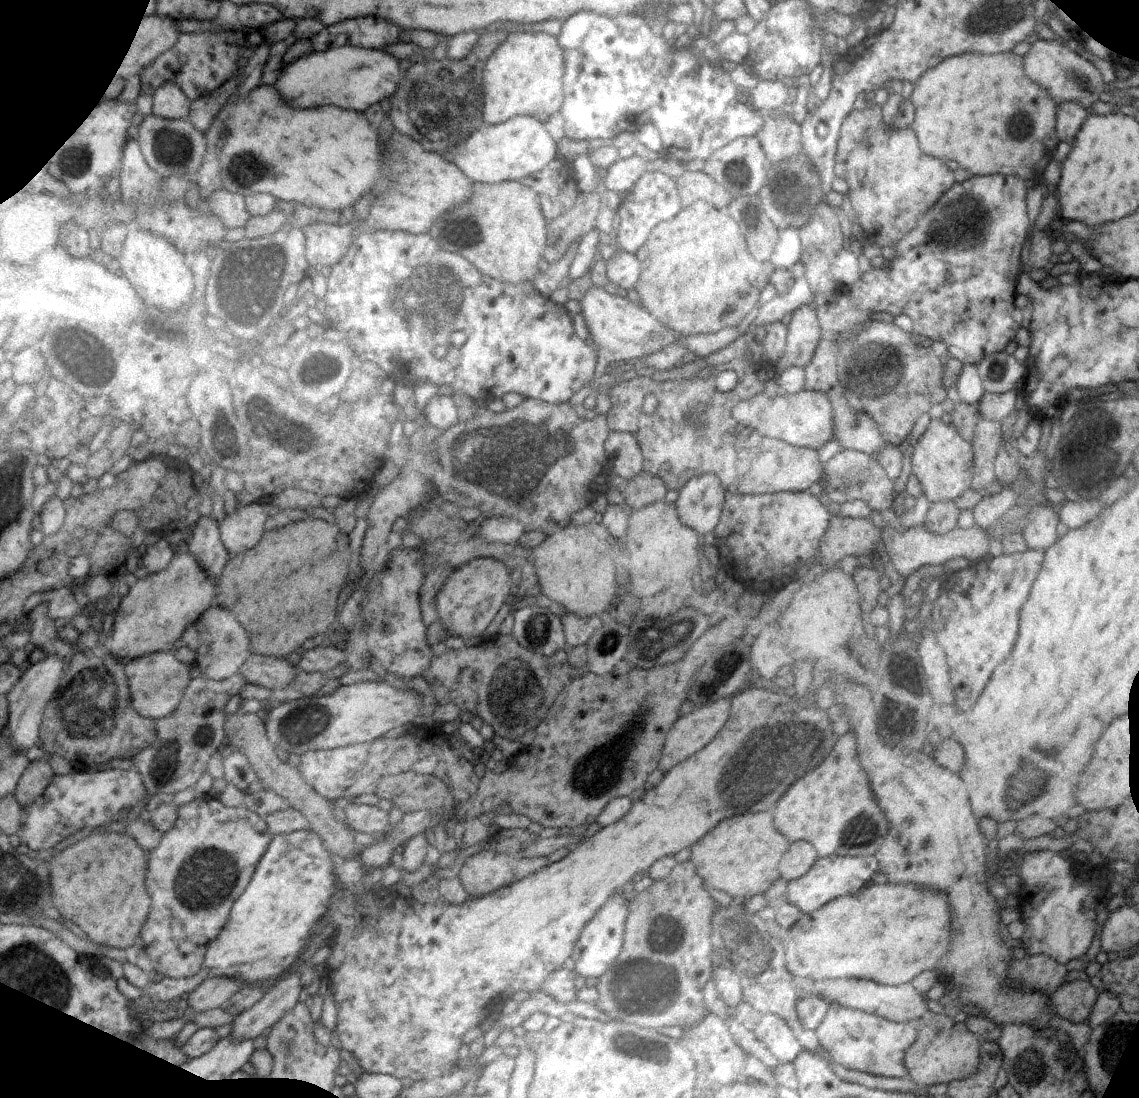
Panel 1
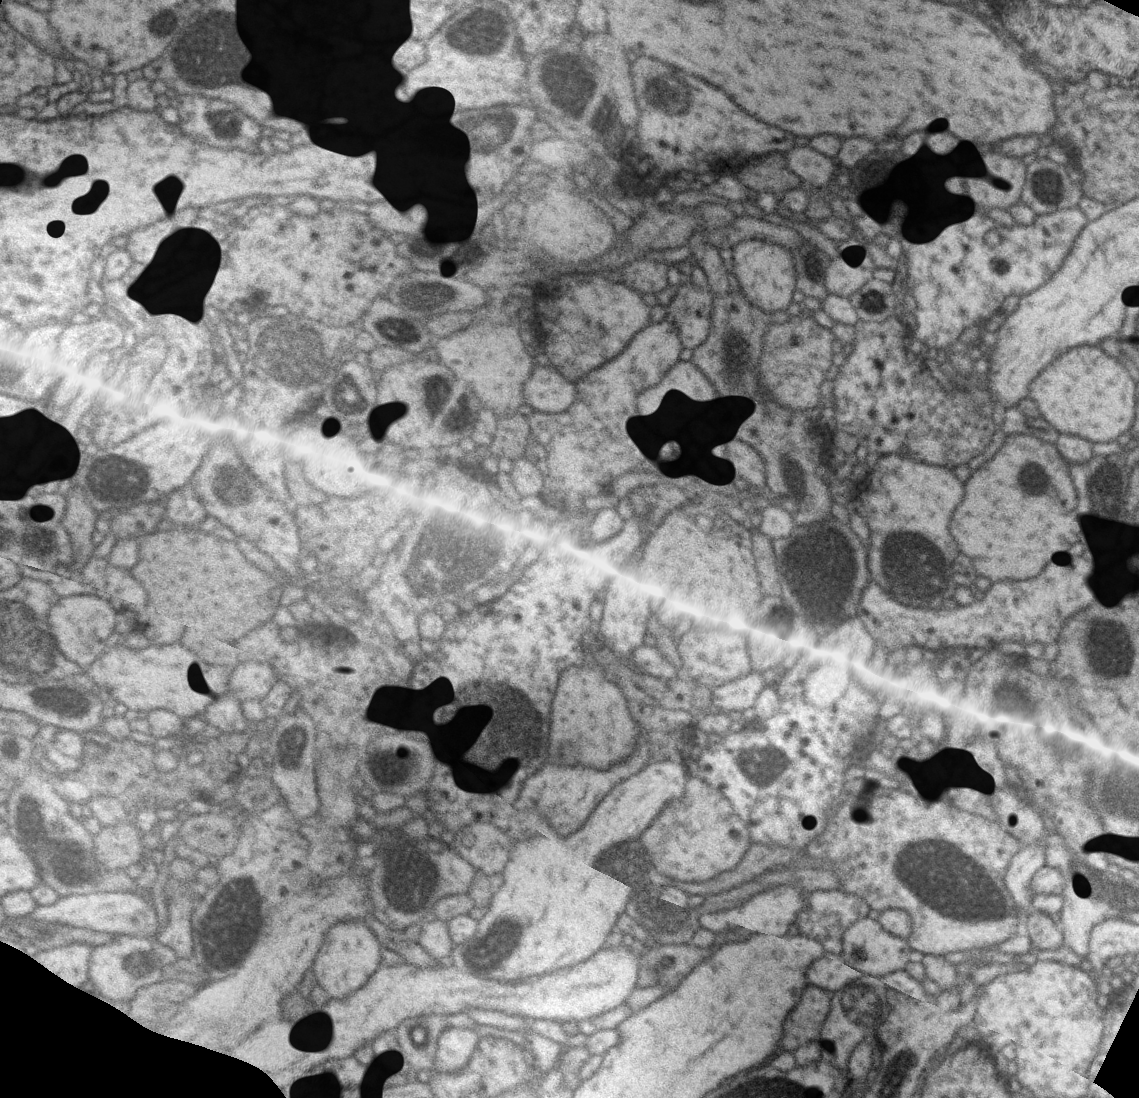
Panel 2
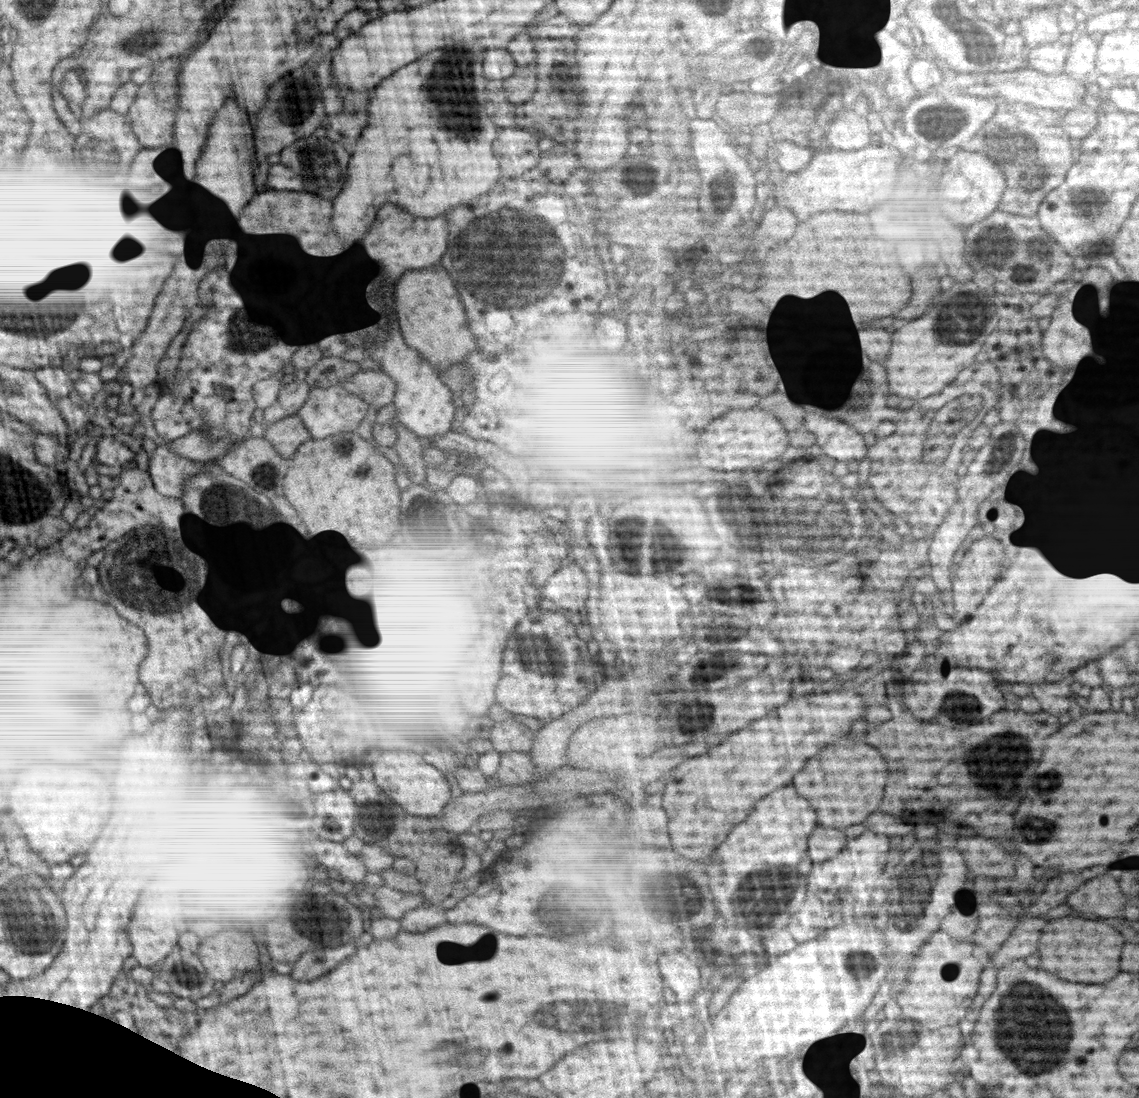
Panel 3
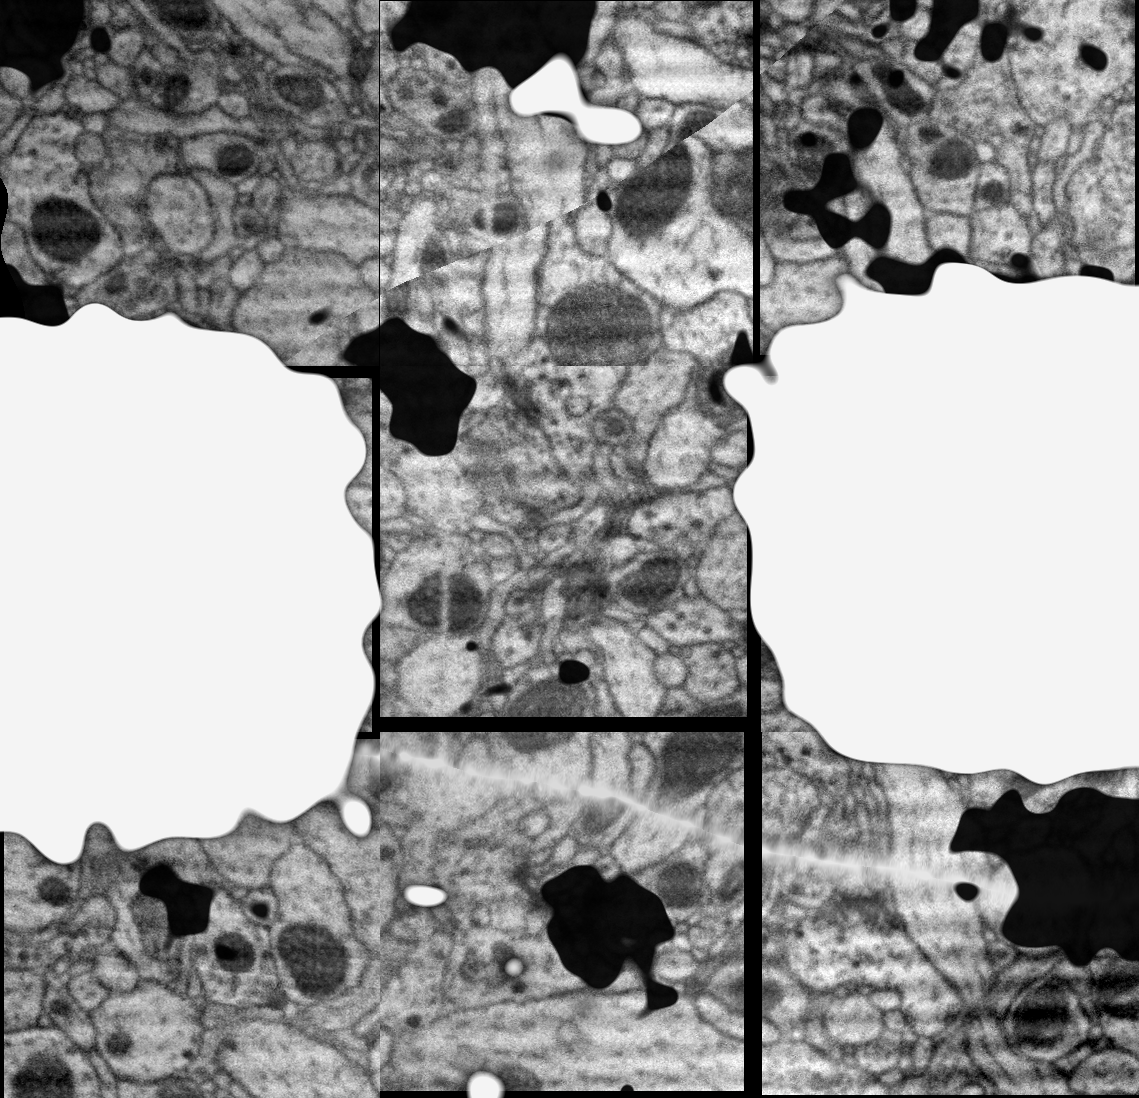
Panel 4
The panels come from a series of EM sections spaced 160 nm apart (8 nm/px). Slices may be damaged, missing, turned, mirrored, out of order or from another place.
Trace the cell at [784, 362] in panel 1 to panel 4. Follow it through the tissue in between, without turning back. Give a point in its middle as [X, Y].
[768, 695]

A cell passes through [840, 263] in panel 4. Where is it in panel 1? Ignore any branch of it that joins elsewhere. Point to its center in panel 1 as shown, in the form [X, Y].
[526, 76]

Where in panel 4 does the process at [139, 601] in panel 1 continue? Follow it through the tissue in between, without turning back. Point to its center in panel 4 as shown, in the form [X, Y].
[340, 224]

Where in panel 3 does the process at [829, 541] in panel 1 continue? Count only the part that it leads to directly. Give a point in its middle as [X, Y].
[504, 737]

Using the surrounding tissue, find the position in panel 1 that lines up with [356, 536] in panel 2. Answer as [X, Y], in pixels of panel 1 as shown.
[441, 534]

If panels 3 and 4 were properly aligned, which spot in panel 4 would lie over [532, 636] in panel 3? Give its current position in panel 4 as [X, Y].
[556, 690]

